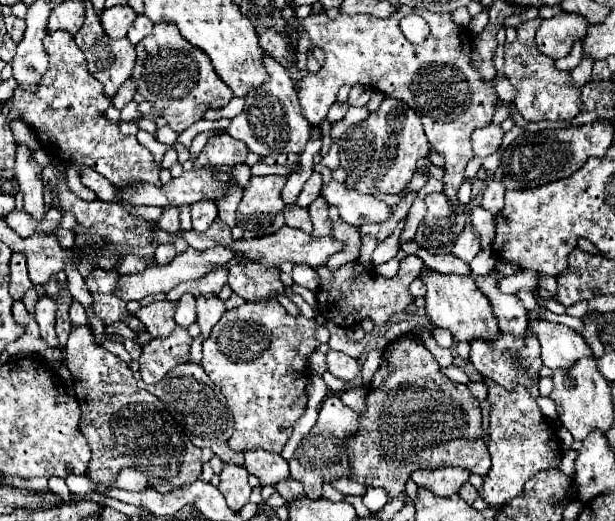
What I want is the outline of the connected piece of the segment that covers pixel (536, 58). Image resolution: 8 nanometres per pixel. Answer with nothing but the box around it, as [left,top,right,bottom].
[505,18,581,122]

